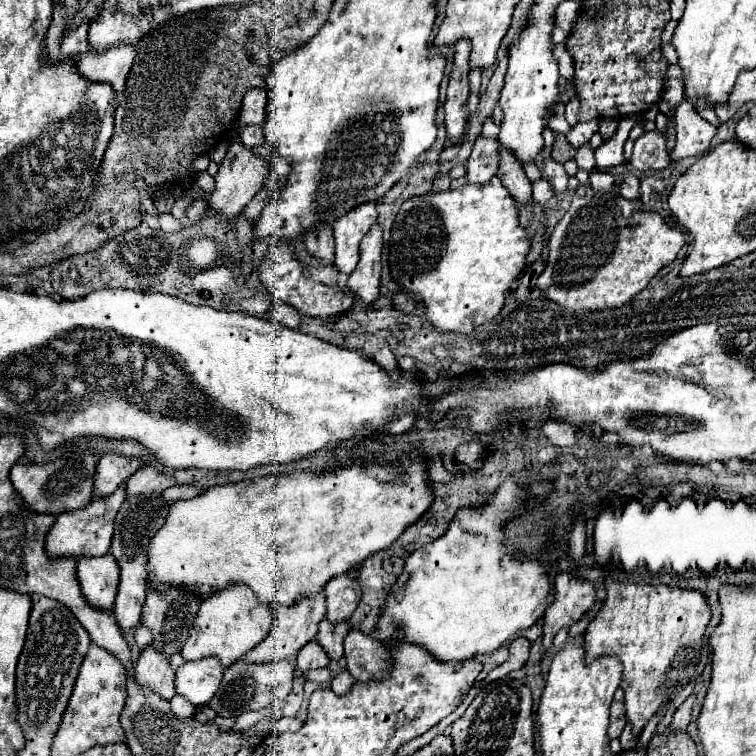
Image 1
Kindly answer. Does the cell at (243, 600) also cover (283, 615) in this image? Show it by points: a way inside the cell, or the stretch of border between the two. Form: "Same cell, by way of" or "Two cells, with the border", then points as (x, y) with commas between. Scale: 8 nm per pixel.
Two cells, with the border (242, 659), (246, 652), (260, 644), (268, 635), (268, 632), (270, 632), (274, 623), (274, 615), (271, 613), (269, 605)

